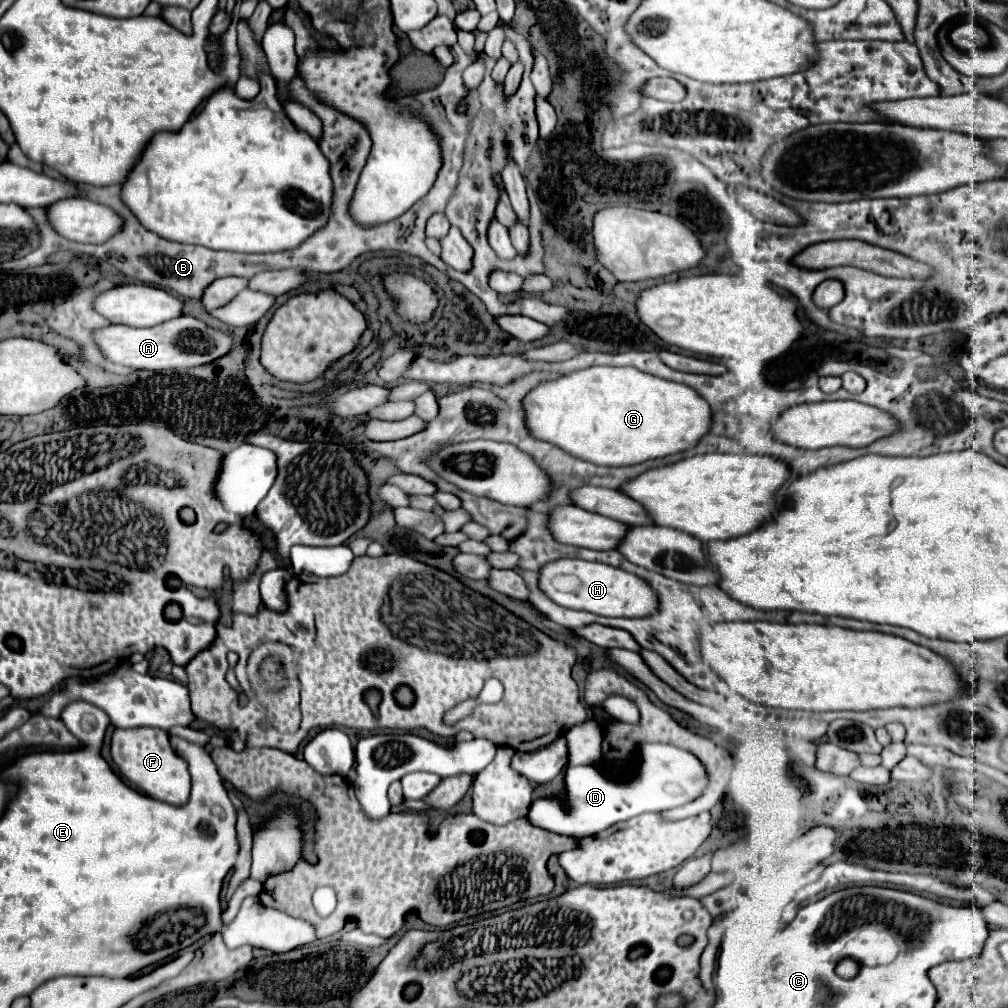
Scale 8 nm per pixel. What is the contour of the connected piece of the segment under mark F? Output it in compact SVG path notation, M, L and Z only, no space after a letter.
M142 726L136 730L116 728L112 734L110 752L120 774L133 788L156 800L180 806L186 804L190 796L188 762L172 750L168 738L170 738L168 732L162 728L150 728L150 726Z

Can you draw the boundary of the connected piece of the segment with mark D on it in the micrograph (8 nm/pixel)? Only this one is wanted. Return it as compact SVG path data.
M642 744L640 774L628 784L616 784L602 776L594 766L572 766L566 770L570 778L570 812L562 808L562 800L540 798L540 814L532 816L536 824L556 834L586 838L616 822L630 820L644 812L662 812L684 806L704 794L708 786L708 772L704 764L688 750L678 750L672 744Z

